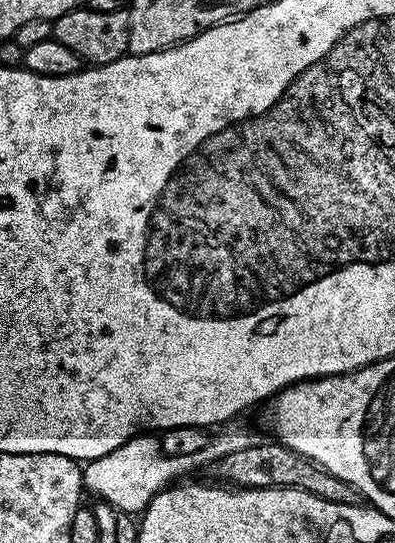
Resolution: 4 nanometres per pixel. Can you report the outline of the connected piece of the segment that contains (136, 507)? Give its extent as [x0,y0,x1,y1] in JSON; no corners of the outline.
[82,417,260,516]

